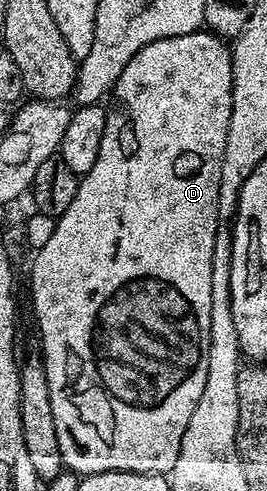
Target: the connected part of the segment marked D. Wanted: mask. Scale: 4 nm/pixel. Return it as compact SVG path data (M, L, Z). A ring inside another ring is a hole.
M200 30L181 34L173 38L161 38L157 42L149 42L135 55L121 70L119 81L115 83L115 109L112 107L107 113L105 138L101 138L101 150L97 154L97 162L93 162L93 170L81 177L77 186L77 198L69 205L65 214L58 216L53 234L49 242L41 246L34 253L35 261L31 264L31 304L35 307L35 320L39 323L39 336L43 339L43 369L49 382L51 401L53 402L53 426L57 426L57 446L61 446L61 458L64 465L76 474L90 474L93 472L157 472L170 473L171 467L177 462L177 454L181 450L181 438L185 434L185 426L189 426L189 418L193 418L193 410L197 410L197 401L201 398L201 390L205 390L205 374L209 370L209 302L211 301L211 271L213 270L213 242L217 238L220 226L219 219L219 187L221 186L221 162L225 154L225 142L229 130L231 117L231 48L220 37L210 30Z

